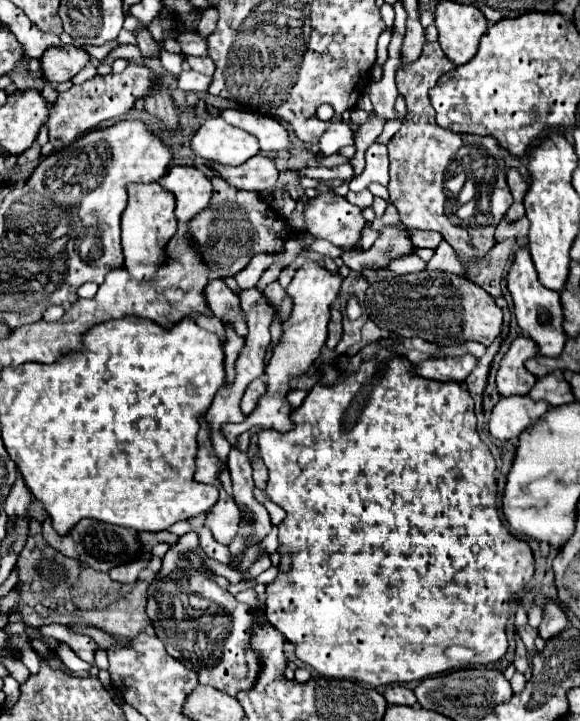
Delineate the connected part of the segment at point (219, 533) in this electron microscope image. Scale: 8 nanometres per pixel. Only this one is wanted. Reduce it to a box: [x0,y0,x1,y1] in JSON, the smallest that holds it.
[204,493,240,545]

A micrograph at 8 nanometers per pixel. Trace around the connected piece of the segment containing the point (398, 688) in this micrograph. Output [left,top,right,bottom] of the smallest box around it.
[384,685,416,705]

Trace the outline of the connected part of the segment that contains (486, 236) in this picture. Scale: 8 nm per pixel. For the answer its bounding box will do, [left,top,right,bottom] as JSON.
[388,41,496,259]

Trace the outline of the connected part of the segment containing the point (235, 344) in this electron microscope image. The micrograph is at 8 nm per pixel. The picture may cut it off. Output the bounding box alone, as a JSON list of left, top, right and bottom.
[224,325,244,381]

